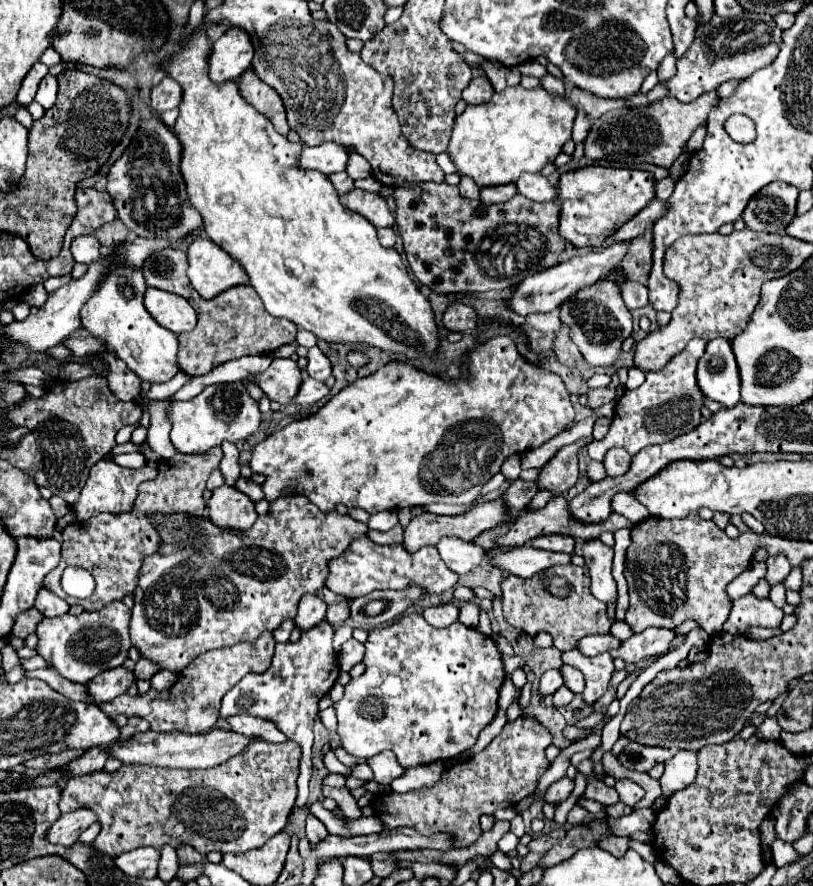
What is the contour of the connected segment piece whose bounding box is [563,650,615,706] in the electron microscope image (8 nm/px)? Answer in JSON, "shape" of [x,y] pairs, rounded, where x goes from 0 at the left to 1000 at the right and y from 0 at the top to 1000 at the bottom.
{"shape":[[[705,734],[705,736],[695,736],[692,738],[692,747],[717,758],[720,779],[717,779],[715,788],[717,788],[717,792],[722,797],[732,795],[747,780],[749,765],[756,757],[752,739],[744,736],[743,738],[737,738],[737,740],[722,743],[722,740],[712,738],[710,734]]]}

